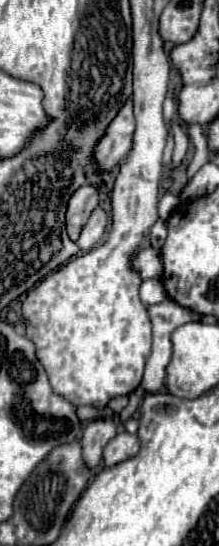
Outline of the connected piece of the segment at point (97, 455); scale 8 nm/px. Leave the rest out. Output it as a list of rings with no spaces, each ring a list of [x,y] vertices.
[[[109,417],[95,419],[85,427],[83,437],[81,437],[81,445],[83,445],[85,463],[89,463],[89,467],[95,467],[101,461],[105,443],[109,439],[113,439],[115,435],[117,435],[117,425]]]

